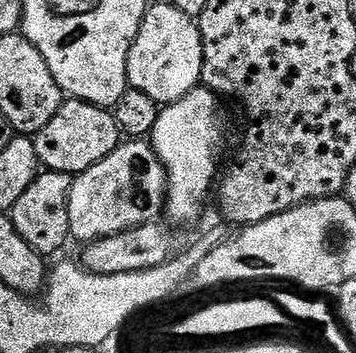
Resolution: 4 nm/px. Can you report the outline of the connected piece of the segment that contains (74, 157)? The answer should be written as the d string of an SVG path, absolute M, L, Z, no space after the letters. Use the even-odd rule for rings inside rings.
M67 98L56 117L52 117L52 121L48 121L48 125L33 136L33 141L36 157L45 170L59 171L73 177L92 169L96 161L104 161L108 153L115 151L120 142L120 132L113 110Z

